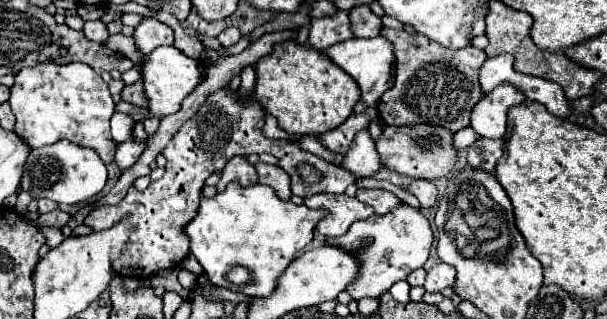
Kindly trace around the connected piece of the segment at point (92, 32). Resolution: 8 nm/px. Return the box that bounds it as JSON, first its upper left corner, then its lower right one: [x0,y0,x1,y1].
[84,20,108,44]

